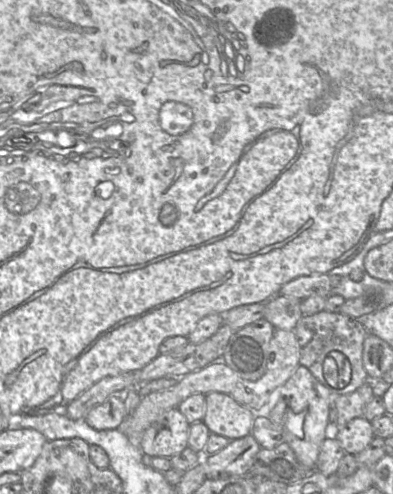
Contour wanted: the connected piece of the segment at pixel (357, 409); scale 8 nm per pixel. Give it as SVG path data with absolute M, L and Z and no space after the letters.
M367 381L355 391L335 396L336 428L342 427L356 417L362 417L367 404L373 398L372 381Z

